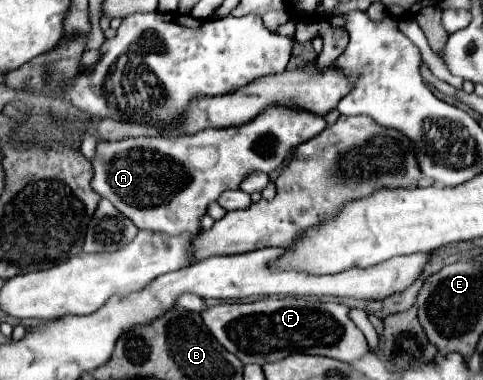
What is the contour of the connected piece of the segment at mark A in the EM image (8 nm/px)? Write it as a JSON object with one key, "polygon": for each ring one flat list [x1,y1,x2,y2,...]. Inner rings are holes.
{"polygon":[[271,106,261,112,249,124,237,128,215,130,207,128,193,136,183,138,125,138,119,142,99,142,97,154,93,158,95,176,91,180,91,188,107,198,121,214,131,218,139,230,163,232,163,234,197,234,201,230,201,216,207,214,207,206,219,198,225,190,237,190,243,178,251,172,271,174,275,168,283,164,293,146,303,144,323,132,325,118,315,116,303,110,291,110,281,106]]}

